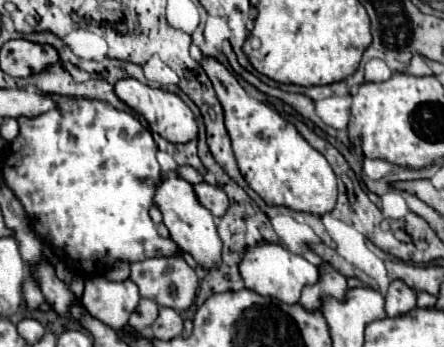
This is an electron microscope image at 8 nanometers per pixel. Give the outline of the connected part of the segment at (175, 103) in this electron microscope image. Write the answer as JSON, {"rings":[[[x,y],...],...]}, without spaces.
{"rings":[[[133,78],[119,80],[115,84],[115,94],[133,112],[141,114],[149,122],[151,132],[159,134],[161,138],[165,138],[165,140],[169,140],[173,144],[177,144],[177,142],[189,142],[189,140],[197,138],[197,122],[195,122],[195,116],[189,110],[189,106],[177,94],[171,94],[171,92],[165,92],[165,90],[159,90],[159,88],[151,88],[151,86],[141,84],[141,82],[133,80]]]}

